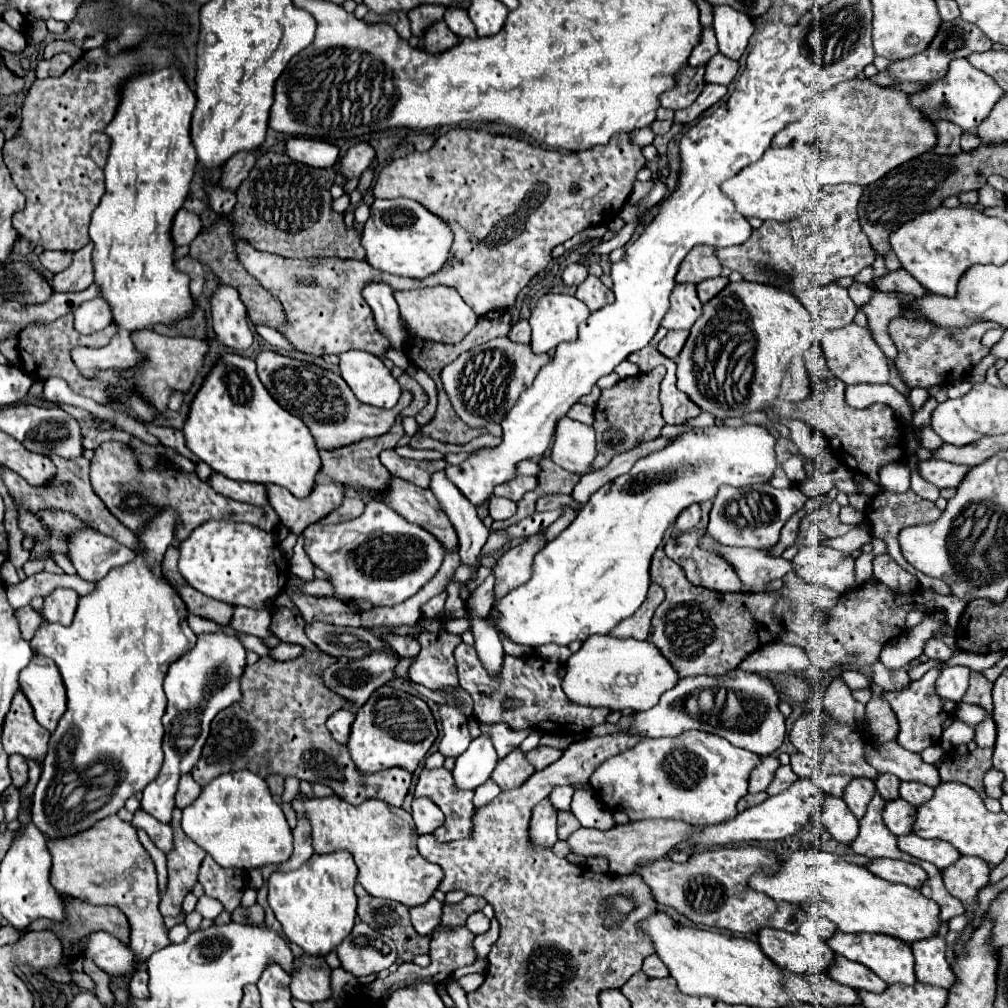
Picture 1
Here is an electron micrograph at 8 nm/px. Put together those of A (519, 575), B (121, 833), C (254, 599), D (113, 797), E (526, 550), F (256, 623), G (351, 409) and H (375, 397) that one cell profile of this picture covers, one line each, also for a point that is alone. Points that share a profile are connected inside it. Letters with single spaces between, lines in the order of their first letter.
A E
B
C
D
F
G
H

